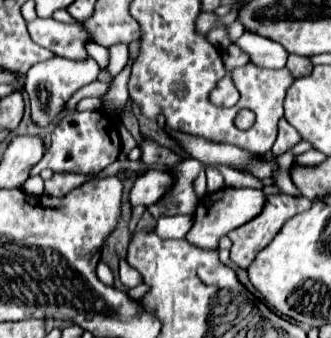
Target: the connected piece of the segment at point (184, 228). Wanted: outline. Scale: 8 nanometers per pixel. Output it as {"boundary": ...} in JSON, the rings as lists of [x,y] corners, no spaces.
{"boundary":[[[162,216],[156,224],[156,234],[162,238],[184,238],[192,228],[192,216]]]}

